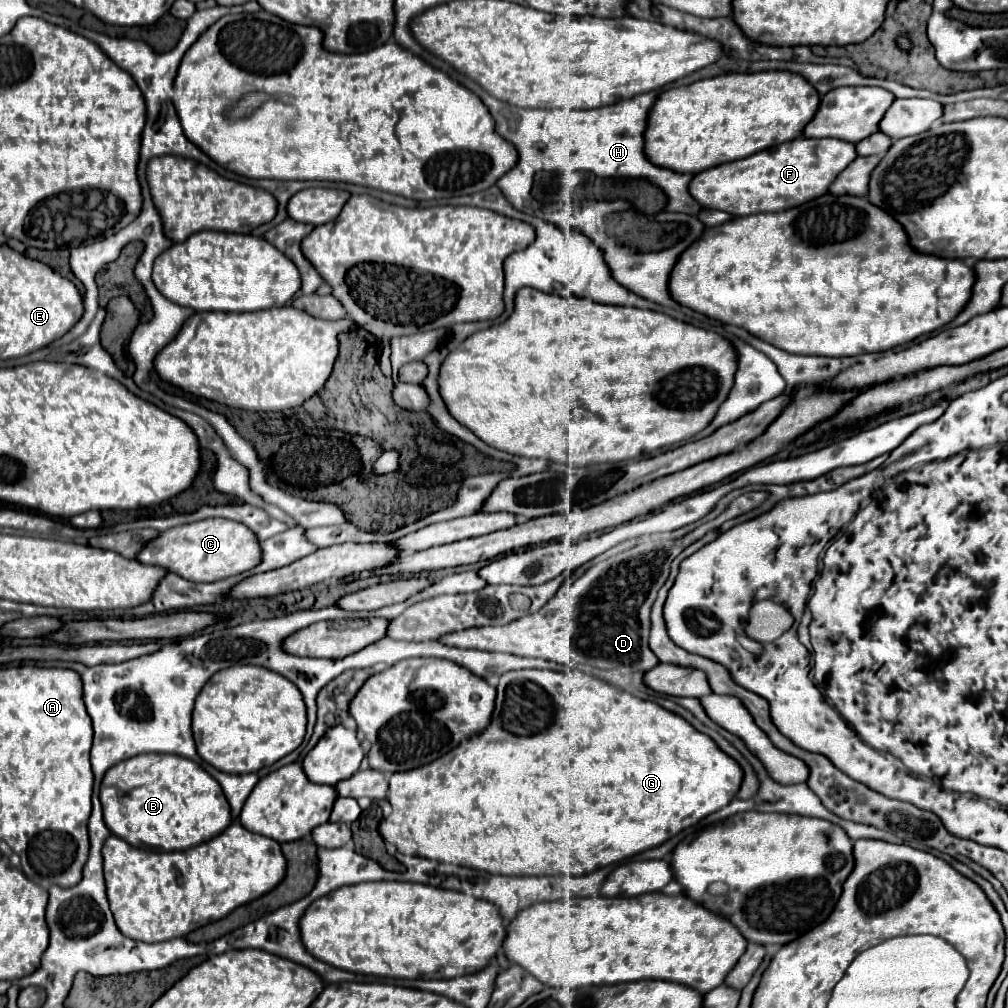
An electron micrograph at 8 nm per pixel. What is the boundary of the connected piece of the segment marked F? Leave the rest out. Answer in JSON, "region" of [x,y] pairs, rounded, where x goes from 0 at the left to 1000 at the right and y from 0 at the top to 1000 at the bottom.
{"region":[[[801,138],[787,140],[753,150],[745,156],[717,162],[688,174],[684,191],[699,207],[715,207],[725,213],[745,213],[775,209],[797,203],[820,191],[826,178],[850,156],[848,144],[834,138]]]}

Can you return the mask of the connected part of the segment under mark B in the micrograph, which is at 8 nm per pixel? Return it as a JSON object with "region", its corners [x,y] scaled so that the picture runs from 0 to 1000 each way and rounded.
{"region":[[[140,747],[112,759],[100,775],[98,793],[108,824],[138,842],[188,842],[211,832],[229,814],[219,779],[193,755],[176,749]]]}

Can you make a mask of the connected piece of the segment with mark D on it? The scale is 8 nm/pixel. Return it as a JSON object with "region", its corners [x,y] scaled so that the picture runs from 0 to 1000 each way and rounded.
{"region":[[[739,489],[723,499],[723,503],[709,515],[693,521],[689,527],[682,529],[676,535],[668,537],[640,537],[622,547],[616,547],[600,557],[586,561],[574,574],[564,580],[557,580],[549,594],[543,596],[533,608],[525,608],[517,614],[511,614],[505,620],[493,622],[469,622],[453,628],[443,628],[436,632],[436,638],[473,638],[471,644],[479,646],[497,646],[515,652],[537,652],[543,656],[553,656],[559,660],[574,658],[586,660],[592,664],[616,664],[626,666],[644,666],[654,654],[644,644],[644,626],[646,626],[646,602],[652,594],[652,586],[664,572],[664,561],[684,539],[695,535],[701,527],[713,525],[721,515],[737,511],[753,503],[763,489]]]}

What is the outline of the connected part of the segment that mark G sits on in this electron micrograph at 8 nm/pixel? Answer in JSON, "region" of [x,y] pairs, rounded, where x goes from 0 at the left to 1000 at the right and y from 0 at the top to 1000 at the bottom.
{"region":[[[517,664],[505,666],[495,672],[491,705],[487,717],[475,729],[469,729],[455,737],[451,743],[434,751],[432,755],[418,759],[410,765],[390,767],[386,773],[386,797],[390,801],[384,813],[378,813],[376,826],[382,834],[384,845],[398,856],[398,848],[422,850],[438,856],[459,858],[465,862],[477,862],[495,868],[582,868],[596,860],[614,856],[636,844],[656,838],[674,824],[693,816],[697,811],[719,801],[733,785],[737,775],[735,761],[717,747],[705,731],[689,725],[678,711],[654,701],[652,697],[632,693],[604,678],[580,670],[576,666],[537,666],[537,664]]]}

